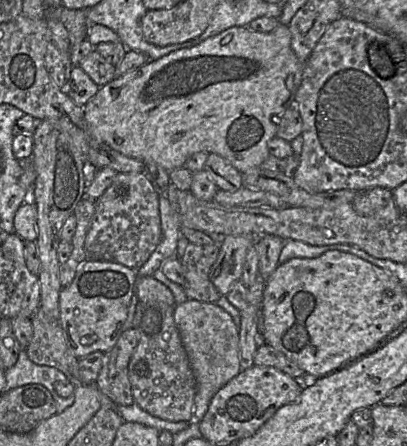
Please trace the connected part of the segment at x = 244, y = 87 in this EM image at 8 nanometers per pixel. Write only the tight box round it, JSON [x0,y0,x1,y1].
[83,24,304,173]

